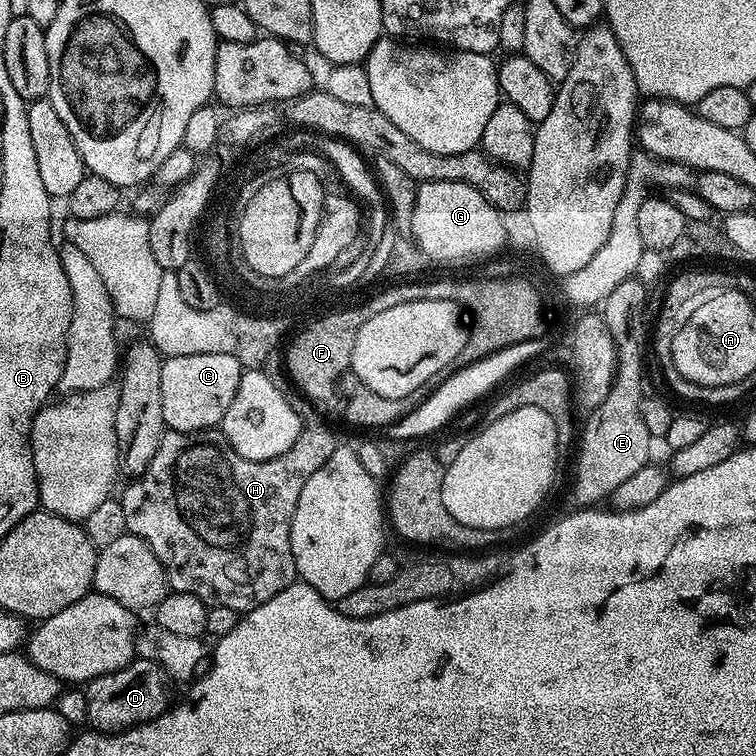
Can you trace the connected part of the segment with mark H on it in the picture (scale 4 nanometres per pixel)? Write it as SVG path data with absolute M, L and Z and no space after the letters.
M323 426L315 431L301 428L298 442L286 454L269 460L242 458L216 430L165 431L154 462L129 483L132 485L124 493L119 493L118 499L126 514L128 532L145 540L150 550L154 550L166 570L171 591L194 594L206 605L221 604L247 614L294 583L296 563L290 542L294 510L306 478L320 469L338 447L338 440L329 428Z

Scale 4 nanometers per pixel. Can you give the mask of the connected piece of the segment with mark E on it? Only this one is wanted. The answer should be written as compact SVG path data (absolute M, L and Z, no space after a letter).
M636 284L616 286L604 300L602 315L610 332L611 342L615 346L616 371L606 398L589 413L590 418L582 434L572 486L572 496L577 503L575 505L580 508L590 508L602 499L609 499L614 488L624 479L630 478L630 475L636 474L651 457L649 454L652 437L641 416L641 402L644 399L642 366L644 367L644 345L647 343L646 333L642 330L642 290Z

